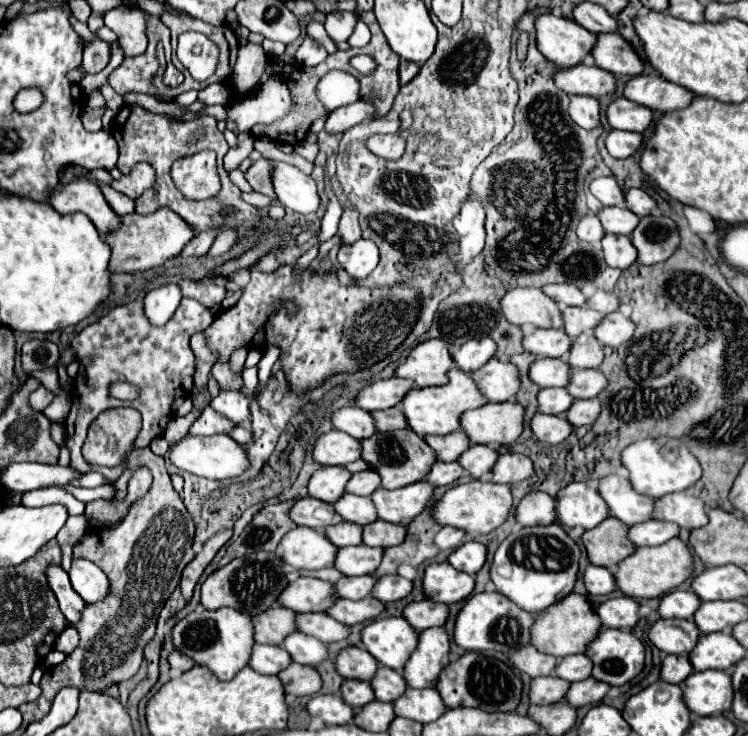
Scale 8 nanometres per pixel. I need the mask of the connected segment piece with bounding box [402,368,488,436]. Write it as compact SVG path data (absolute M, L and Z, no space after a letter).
M452 368L448 372L448 378L450 378L450 382L444 386L414 388L402 400L402 408L404 408L404 414L408 418L408 424L416 434L420 434L420 436L450 434L450 432L460 428L460 416L466 410L474 410L474 408L488 404L488 400L484 400L480 396L480 388L476 388L476 382L472 380L472 376L468 372L464 372L460 368Z

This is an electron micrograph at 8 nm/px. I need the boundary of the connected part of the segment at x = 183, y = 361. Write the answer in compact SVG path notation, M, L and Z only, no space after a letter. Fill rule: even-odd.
M182 298L180 308L172 316L172 320L164 328L156 328L148 322L144 316L142 302L130 302L124 306L112 308L104 318L98 322L86 326L80 334L74 336L72 348L76 348L76 360L80 364L78 374L72 382L72 410L64 422L66 428L66 446L70 448L72 462L70 466L80 472L100 472L110 482L116 482L120 474L124 472L125 463L114 468L106 466L94 466L88 464L82 456L82 442L86 440L90 424L96 420L96 416L104 410L116 408L116 406L132 406L142 414L144 426L140 430L134 446L146 448L150 442L158 436L162 436L166 424L172 418L172 402L184 394L188 394L194 386L192 374L196 358L190 350L190 338L192 334L206 330L212 322L212 314L208 308L198 304L196 300ZM114 382L128 382L132 386L138 386L138 398L136 400L116 400L110 396L110 386Z

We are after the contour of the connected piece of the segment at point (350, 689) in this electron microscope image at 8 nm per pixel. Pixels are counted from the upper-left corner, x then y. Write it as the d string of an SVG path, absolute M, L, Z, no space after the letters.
M344 680L340 692L342 692L344 702L354 706L356 710L360 710L364 704L374 700L370 682L362 682L362 680Z

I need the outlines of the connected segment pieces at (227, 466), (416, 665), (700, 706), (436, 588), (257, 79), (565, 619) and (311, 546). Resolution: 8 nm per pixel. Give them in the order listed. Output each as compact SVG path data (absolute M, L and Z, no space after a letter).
M225 433L208 437L186 436L176 446L170 448L168 456L170 456L172 464L178 466L180 470L192 472L192 474L208 478L208 480L234 480L250 468L246 450Z
M444 628L420 632L420 644L404 666L404 678L410 688L434 688L440 672L450 662L450 638Z
M722 670L692 672L682 690L686 706L698 716L716 716L732 708L732 678Z
M432 562L424 574L424 594L430 600L452 604L466 600L474 590L474 578L452 568L452 564Z
M260 44L240 46L238 58L232 70L232 84L236 94L250 94L260 88L260 82L268 80L270 58L264 54Z
M572 592L564 600L552 604L550 608L546 608L542 614L538 614L534 618L534 624L532 624L532 644L540 652L544 652L544 654L552 654L556 658L564 658L564 656L570 656L570 654L586 652L588 644L598 636L600 628L602 628L600 618L590 608L586 598Z
M298 526L282 538L284 562L302 570L320 570L334 564L338 548L324 536L322 530Z

